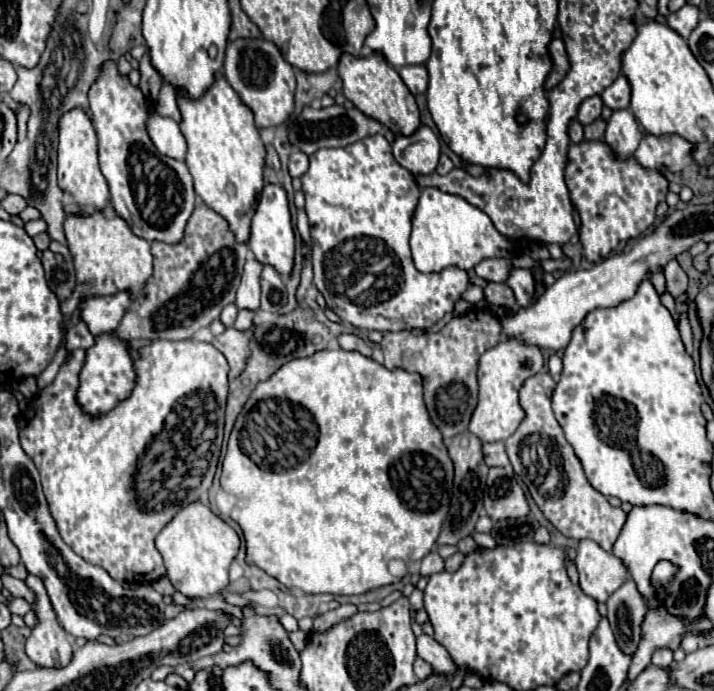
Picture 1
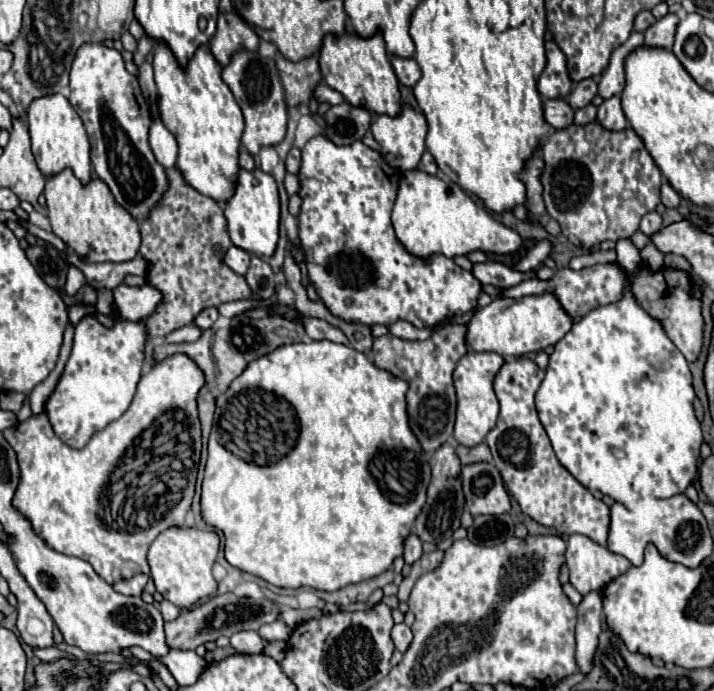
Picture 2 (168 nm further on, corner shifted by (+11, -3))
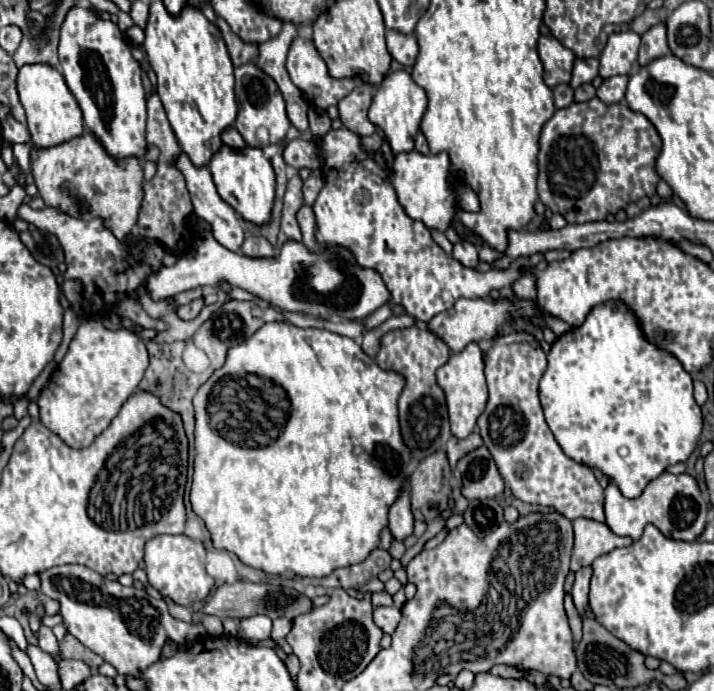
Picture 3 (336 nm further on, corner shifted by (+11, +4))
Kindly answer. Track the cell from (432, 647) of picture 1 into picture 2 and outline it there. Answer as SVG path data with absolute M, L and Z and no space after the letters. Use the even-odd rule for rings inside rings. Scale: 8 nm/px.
M394 624L394 628L392 628L392 640L394 640L396 650L404 652L412 644L412 630L406 624Z

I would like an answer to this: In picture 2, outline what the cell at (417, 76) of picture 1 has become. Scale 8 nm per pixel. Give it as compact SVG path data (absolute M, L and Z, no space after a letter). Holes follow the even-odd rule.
M392 56L390 58L390 64L392 64L392 68L394 68L400 84L414 86L420 80L420 68L414 62L414 58L398 58L398 56Z

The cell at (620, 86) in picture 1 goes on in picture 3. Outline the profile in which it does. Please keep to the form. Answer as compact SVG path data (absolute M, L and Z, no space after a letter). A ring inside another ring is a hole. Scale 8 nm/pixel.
M634 31L612 33L600 55L600 75L604 79L614 75L628 75L636 63L640 47L640 35Z

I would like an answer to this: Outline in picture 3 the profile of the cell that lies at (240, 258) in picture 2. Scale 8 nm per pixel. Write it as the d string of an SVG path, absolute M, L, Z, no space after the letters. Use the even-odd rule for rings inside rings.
M180 153L174 161L174 167L184 175L186 179L186 189L192 197L192 205L194 205L194 213L208 221L212 225L212 233L216 237L218 243L222 243L224 247L228 247L230 251L240 251L242 247L242 241L244 241L244 231L242 231L242 225L240 225L240 219L236 215L236 211L232 207L228 207L228 203L224 203L224 199L220 199L218 191L216 191L216 185L212 181L212 175L210 175L210 169L204 165L204 167L196 167L192 165L192 161L188 159L186 153Z

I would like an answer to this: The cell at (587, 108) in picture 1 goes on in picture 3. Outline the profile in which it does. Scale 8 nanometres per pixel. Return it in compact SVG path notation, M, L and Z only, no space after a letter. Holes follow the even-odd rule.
M576 59L572 69L572 81L570 87L576 89L582 83L590 83L598 75L598 59Z

